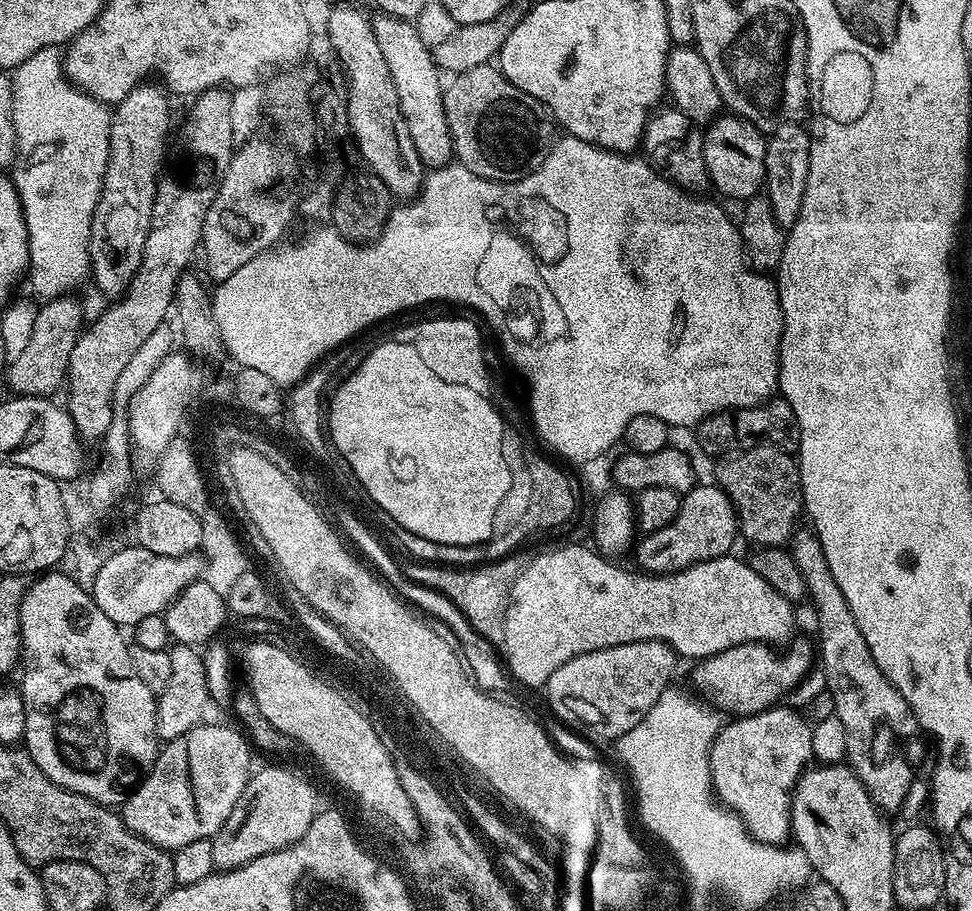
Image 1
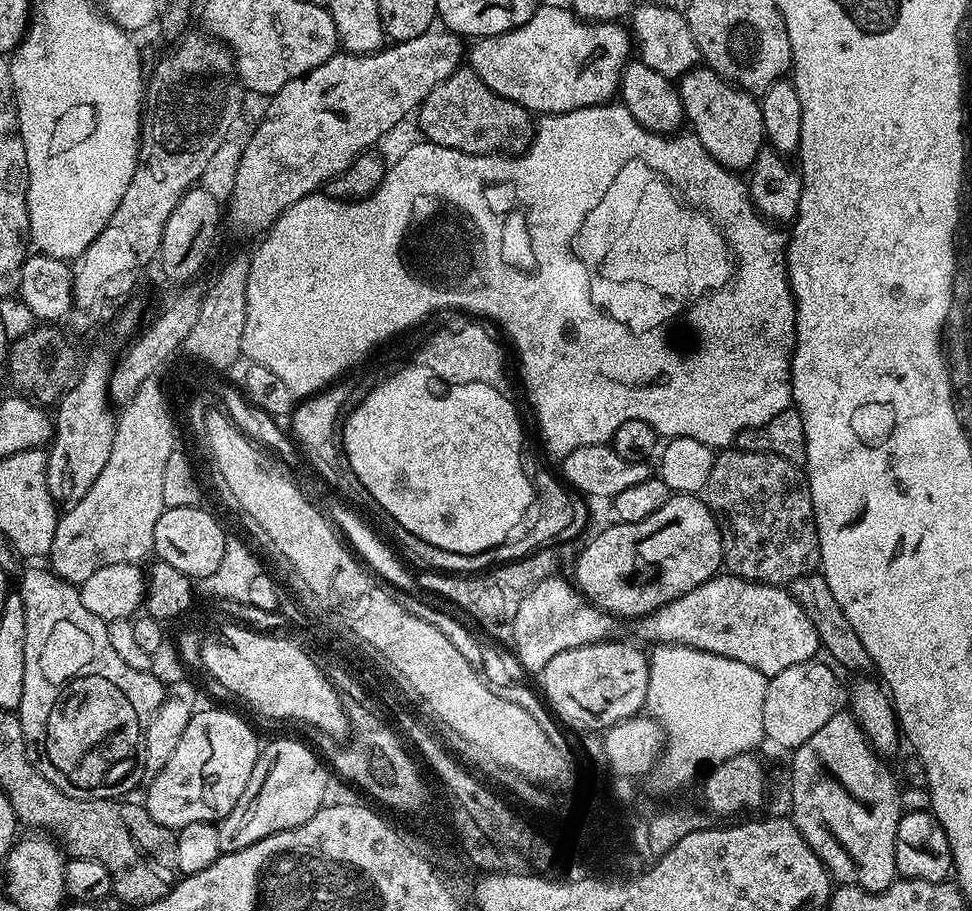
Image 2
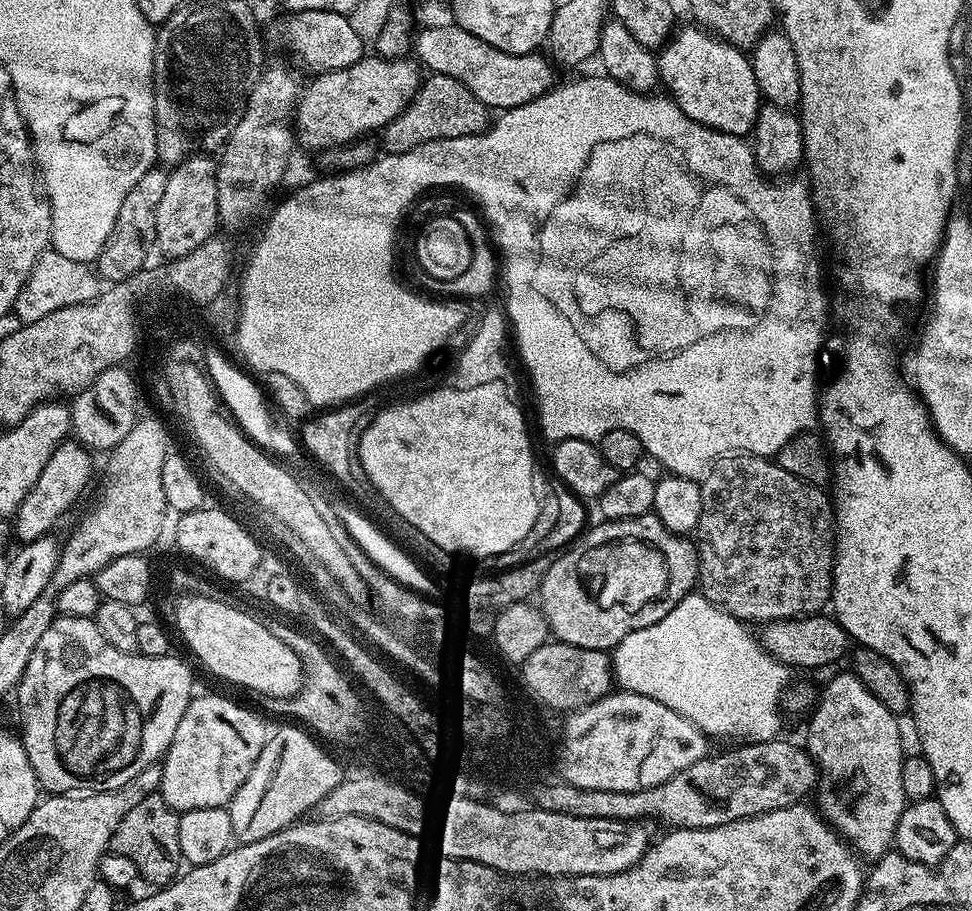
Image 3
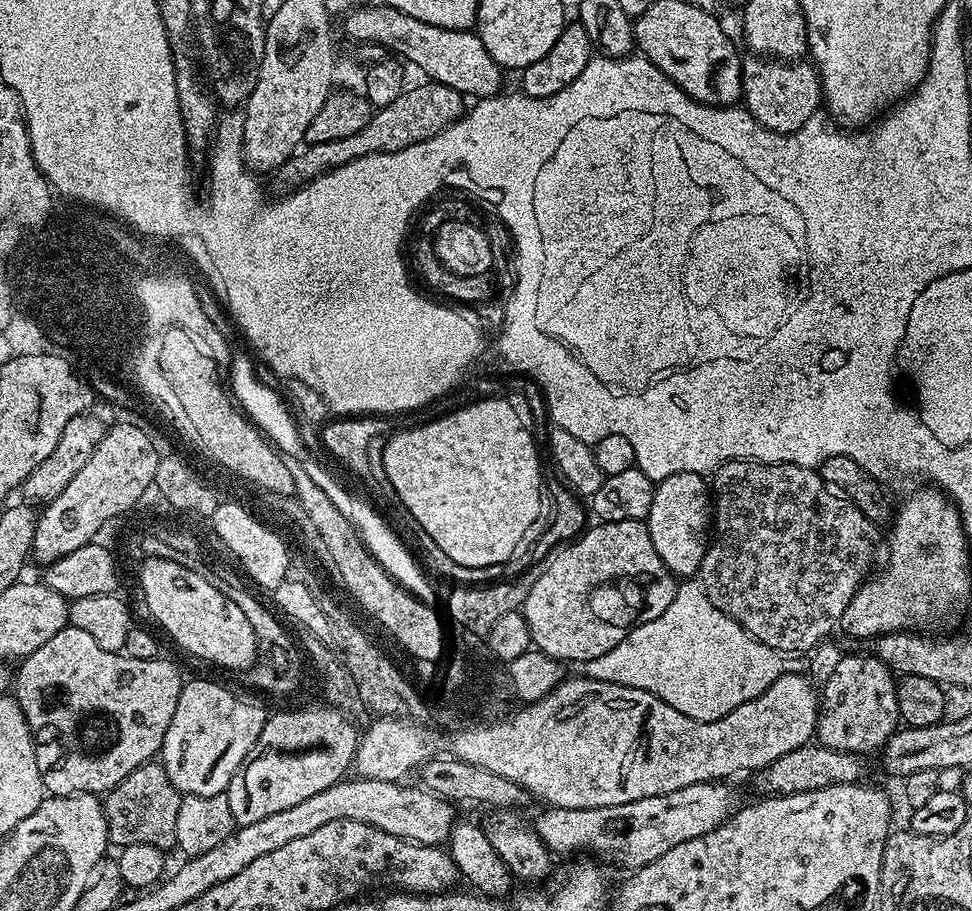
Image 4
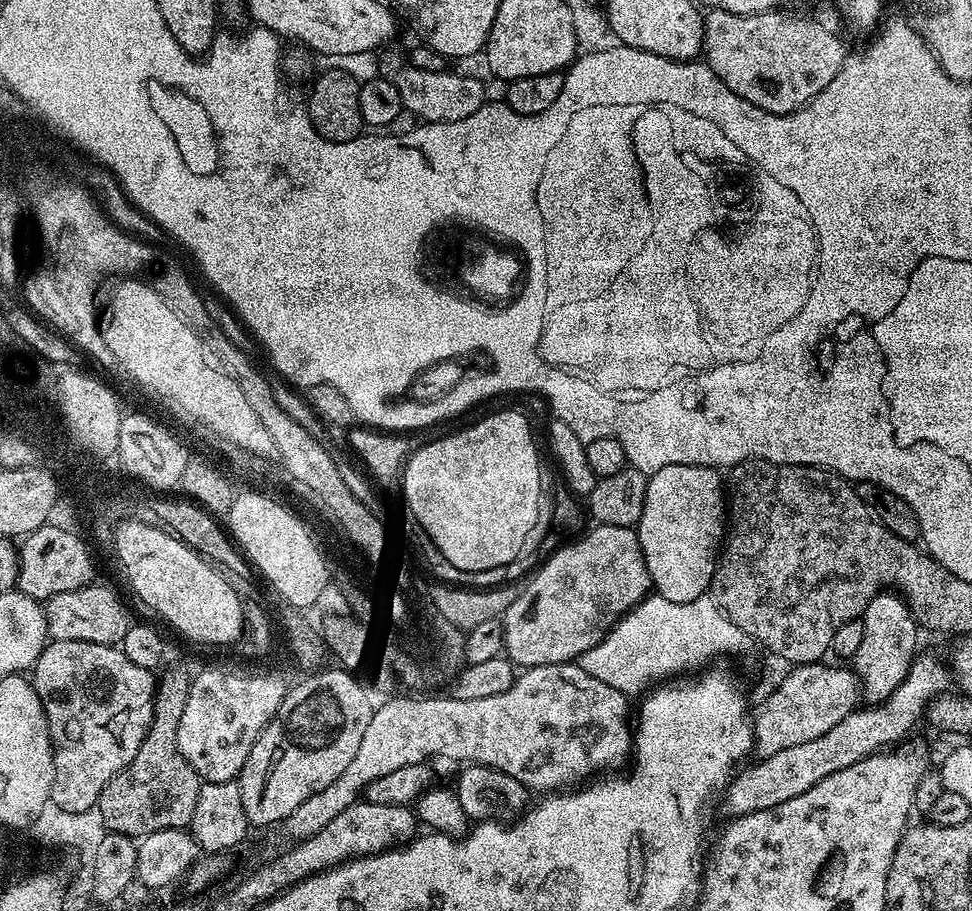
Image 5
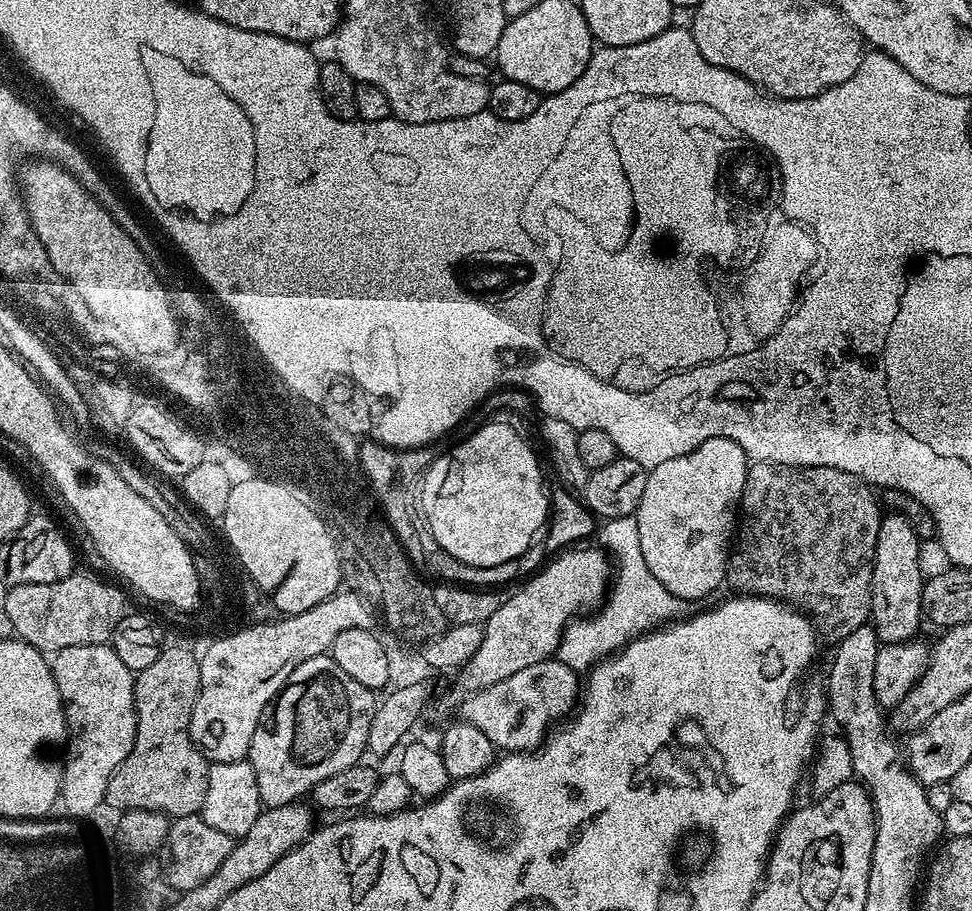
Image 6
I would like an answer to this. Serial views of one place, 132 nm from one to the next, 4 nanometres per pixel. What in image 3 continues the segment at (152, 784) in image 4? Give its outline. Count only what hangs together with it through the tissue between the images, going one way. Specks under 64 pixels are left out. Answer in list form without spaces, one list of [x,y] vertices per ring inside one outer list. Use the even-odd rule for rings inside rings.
[[[159,794],[142,798],[134,810],[126,810],[122,822],[114,830],[110,841],[111,851],[123,854],[134,862],[137,873],[144,876],[152,886],[171,884],[181,871],[182,857],[178,846],[178,822],[180,817],[176,811]]]

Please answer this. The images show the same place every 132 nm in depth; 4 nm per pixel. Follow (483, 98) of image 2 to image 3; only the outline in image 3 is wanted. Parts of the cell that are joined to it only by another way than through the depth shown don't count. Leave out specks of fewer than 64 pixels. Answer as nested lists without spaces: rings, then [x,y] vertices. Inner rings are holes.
[[[432,74],[421,83],[406,110],[402,110],[402,114],[395,116],[382,129],[382,148],[388,154],[414,150],[414,146],[422,146],[431,140],[473,136],[484,131],[489,123],[490,109],[481,100],[474,98],[474,94],[470,94],[470,90],[466,90],[458,78]]]

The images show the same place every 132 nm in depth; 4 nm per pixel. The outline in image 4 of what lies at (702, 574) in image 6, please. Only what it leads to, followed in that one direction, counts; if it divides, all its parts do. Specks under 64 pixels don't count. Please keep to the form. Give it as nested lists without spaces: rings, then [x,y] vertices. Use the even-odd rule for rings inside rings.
[[[683,472],[670,474],[670,478],[655,485],[654,502],[650,502],[647,518],[650,542],[658,550],[658,558],[677,578],[695,577],[710,543],[710,521],[714,516],[714,504],[710,499],[710,484],[701,473]]]

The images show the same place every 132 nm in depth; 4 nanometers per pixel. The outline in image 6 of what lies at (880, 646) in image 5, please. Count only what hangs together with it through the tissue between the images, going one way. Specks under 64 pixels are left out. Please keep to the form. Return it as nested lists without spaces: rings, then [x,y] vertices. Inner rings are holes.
[[[888,514],[881,519],[878,530],[878,542],[874,550],[872,563],[872,590],[870,593],[870,624],[876,629],[876,637],[881,645],[901,644],[913,639],[922,624],[922,590],[926,572],[920,569],[920,540],[916,537],[916,528],[907,516]]]

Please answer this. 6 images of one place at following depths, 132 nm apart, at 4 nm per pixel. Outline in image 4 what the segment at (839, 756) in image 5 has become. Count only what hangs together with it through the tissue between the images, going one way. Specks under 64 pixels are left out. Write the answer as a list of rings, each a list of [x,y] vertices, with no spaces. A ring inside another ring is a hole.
[[[698,782],[694,786],[682,786],[682,790],[670,790],[670,794],[638,798],[638,802],[626,802],[622,806],[590,810],[548,808],[534,820],[534,827],[540,841],[557,857],[589,848],[594,855],[620,868],[635,870],[662,858],[666,850],[690,842],[690,838],[710,834],[710,830],[729,820],[742,804],[730,785],[728,782]]]

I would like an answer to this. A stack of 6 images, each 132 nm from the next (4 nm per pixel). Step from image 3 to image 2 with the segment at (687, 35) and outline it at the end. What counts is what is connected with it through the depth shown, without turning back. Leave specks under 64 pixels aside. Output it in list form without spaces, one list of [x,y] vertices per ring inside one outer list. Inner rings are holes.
[[[691,68],[678,81],[680,97],[684,103],[684,114],[691,131],[702,142],[702,146],[722,167],[731,168],[740,174],[751,169],[761,148],[765,147],[764,123],[759,99],[751,92],[729,84],[712,68]]]

